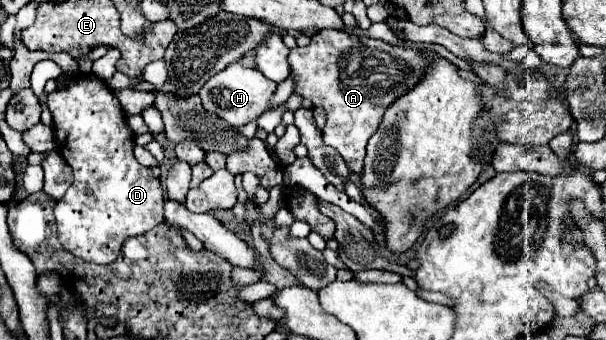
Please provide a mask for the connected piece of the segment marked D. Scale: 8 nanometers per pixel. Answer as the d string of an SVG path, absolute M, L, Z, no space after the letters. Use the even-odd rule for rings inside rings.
M100 79L68 83L66 89L48 95L48 107L54 119L56 151L74 173L72 185L54 207L58 239L64 249L84 261L112 263L128 237L144 235L164 223L160 181L134 159L134 133L126 125L114 91ZM76 215L88 215L88 225L76 225Z

